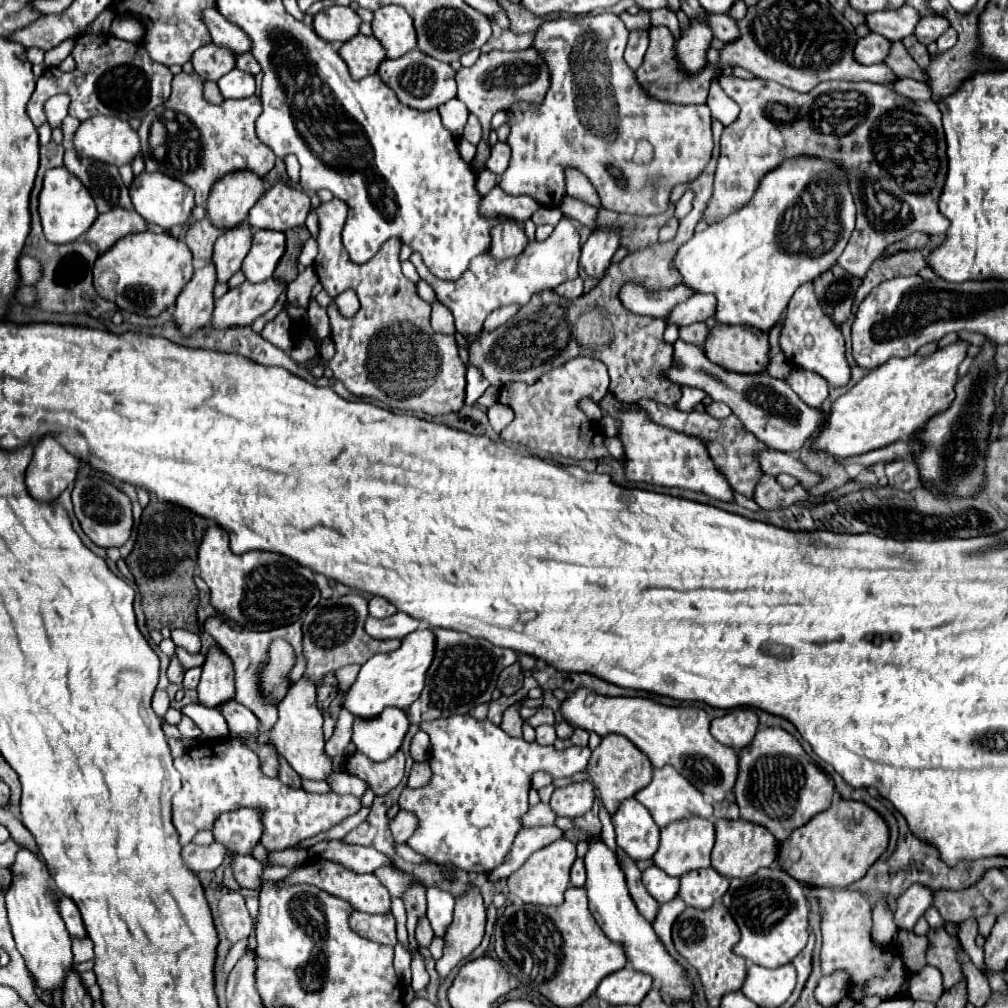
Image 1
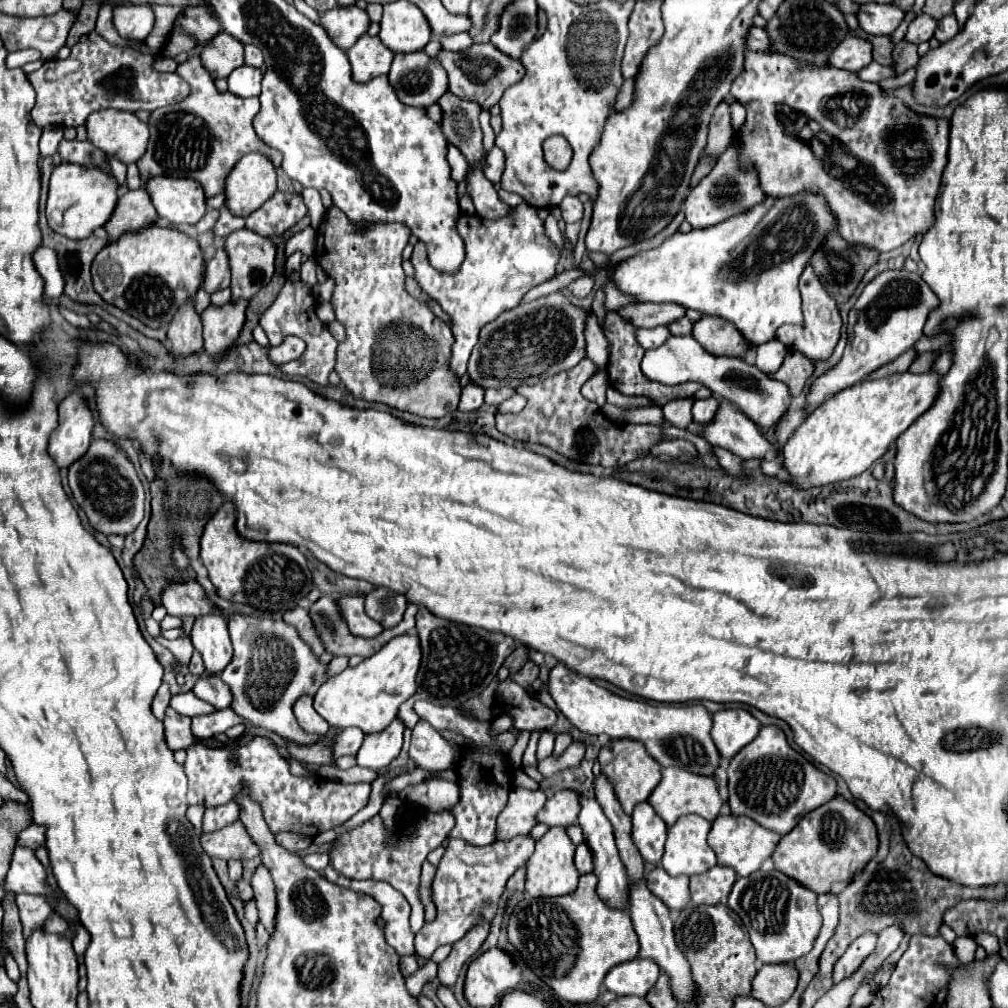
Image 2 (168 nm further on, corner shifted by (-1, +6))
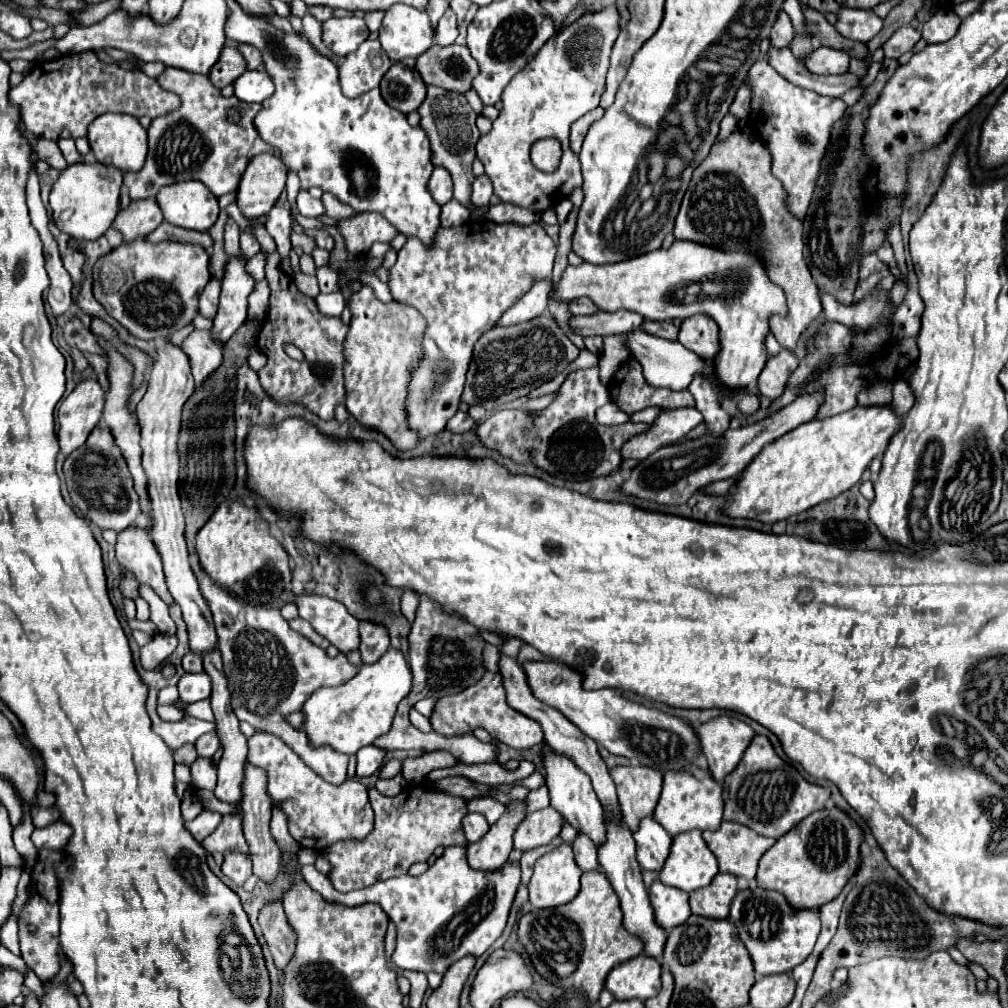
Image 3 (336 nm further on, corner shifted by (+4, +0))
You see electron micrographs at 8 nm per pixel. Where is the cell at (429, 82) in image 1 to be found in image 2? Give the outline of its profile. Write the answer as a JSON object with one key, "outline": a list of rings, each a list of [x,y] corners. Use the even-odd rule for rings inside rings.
{"outline":[[[423,49],[415,53],[397,53],[389,69],[389,83],[395,89],[397,97],[405,105],[413,105],[413,107],[429,107],[437,103],[449,85],[445,69],[441,67],[441,63],[437,63],[437,57],[429,57]]]}

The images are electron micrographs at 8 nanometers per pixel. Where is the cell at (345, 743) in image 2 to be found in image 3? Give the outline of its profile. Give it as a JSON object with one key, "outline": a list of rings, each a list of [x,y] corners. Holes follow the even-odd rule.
{"outline":[[[192,549],[192,571],[198,579],[202,597],[206,599],[218,635],[218,649],[224,659],[224,673],[228,677],[228,689],[232,695],[232,709],[240,721],[250,723],[258,731],[278,735],[310,769],[314,769],[324,781],[342,785],[348,779],[346,765],[348,755],[336,753],[334,749],[320,747],[312,749],[302,731],[292,729],[284,717],[292,711],[302,709],[302,703],[318,687],[334,687],[350,681],[358,667],[352,665],[344,653],[328,657],[324,649],[314,645],[304,635],[290,629],[288,621],[276,607],[250,605],[232,593],[216,585],[202,569],[196,551]]]}

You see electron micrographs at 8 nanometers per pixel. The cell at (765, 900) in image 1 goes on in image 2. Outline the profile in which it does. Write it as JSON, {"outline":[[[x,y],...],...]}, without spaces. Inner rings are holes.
{"outline":[[[757,871],[749,877],[739,877],[727,897],[727,905],[747,927],[756,958],[762,964],[793,963],[803,957],[811,951],[821,927],[817,895],[781,871],[771,871],[771,875]]]}

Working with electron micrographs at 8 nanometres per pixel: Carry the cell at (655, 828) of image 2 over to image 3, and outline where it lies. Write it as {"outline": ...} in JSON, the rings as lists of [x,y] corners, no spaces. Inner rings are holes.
{"outline":[[[652,817],[642,819],[640,829],[634,833],[636,839],[636,859],[642,869],[648,871],[660,871],[664,861],[670,855],[672,837],[664,831],[660,823],[656,823]]]}

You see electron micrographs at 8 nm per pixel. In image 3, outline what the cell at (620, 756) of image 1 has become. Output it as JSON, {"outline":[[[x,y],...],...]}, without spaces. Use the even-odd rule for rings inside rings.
{"outline":[[[630,765],[614,767],[610,775],[616,783],[624,823],[630,831],[636,831],[644,817],[654,815],[662,791],[662,773],[650,767]]]}

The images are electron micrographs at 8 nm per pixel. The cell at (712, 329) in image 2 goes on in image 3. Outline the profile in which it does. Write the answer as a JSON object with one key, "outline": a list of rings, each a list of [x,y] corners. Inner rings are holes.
{"outline":[[[696,313],[682,321],[678,341],[686,349],[692,349],[698,357],[704,357],[706,361],[712,361],[720,351],[718,325],[704,313]]]}

